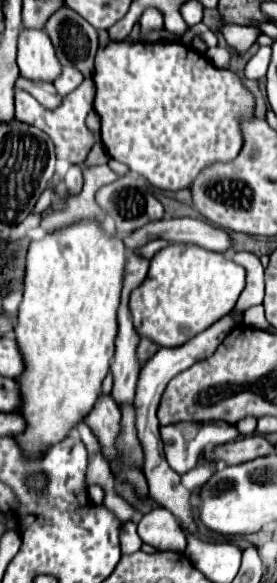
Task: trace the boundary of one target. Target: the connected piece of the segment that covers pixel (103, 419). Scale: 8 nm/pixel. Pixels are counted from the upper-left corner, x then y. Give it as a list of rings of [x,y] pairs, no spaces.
[[[100,395],[98,403],[90,411],[90,415],[84,419],[84,423],[96,435],[96,439],[100,443],[100,451],[112,471],[112,465],[116,463],[116,457],[114,457],[116,455],[116,437],[120,435],[120,409],[118,409],[118,405],[114,403],[114,399],[110,395]]]

